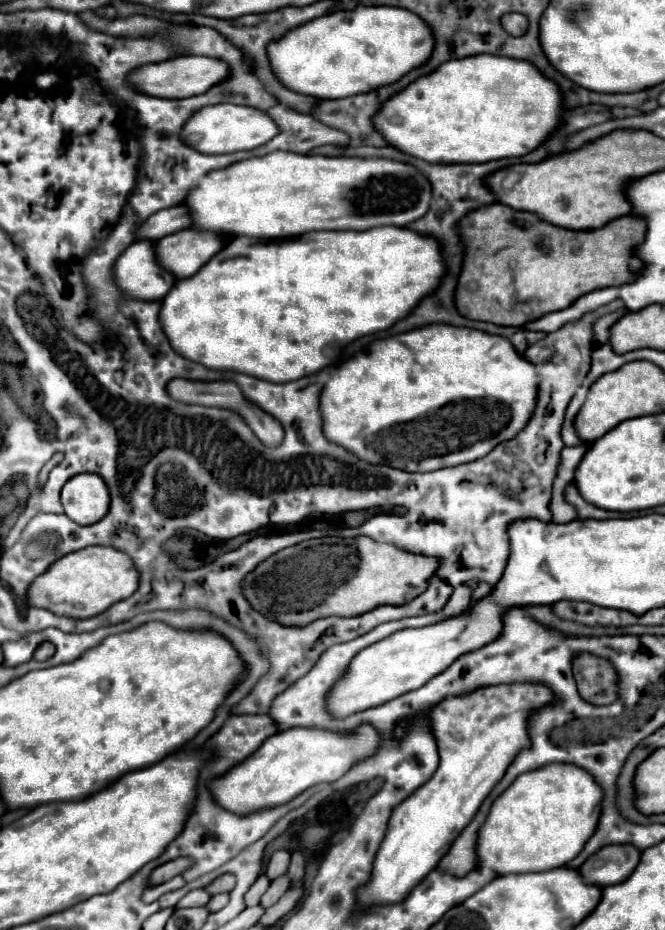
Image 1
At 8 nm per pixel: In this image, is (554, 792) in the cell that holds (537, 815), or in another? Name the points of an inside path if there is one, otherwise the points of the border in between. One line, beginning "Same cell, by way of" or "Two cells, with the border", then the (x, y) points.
Same cell, by way of (539, 799), (546, 787)

